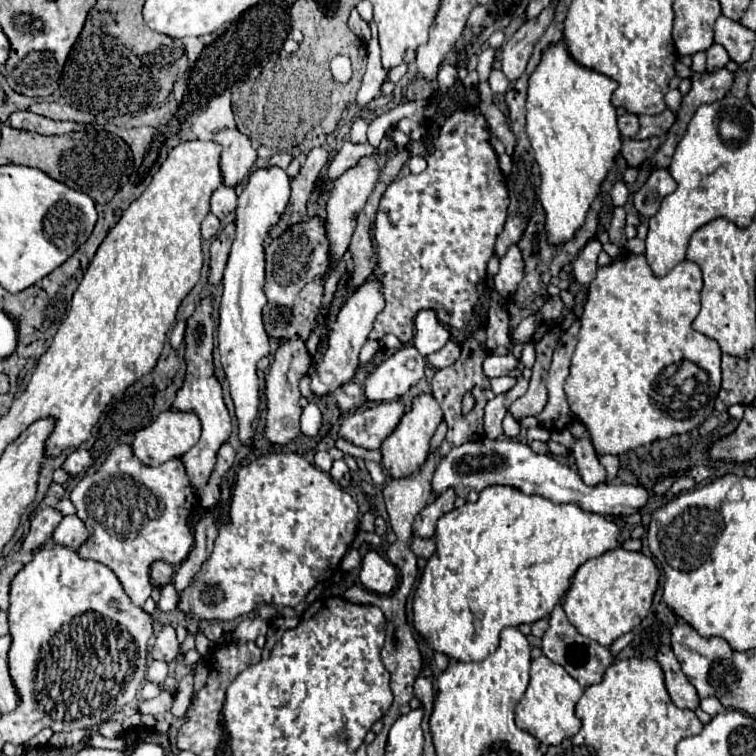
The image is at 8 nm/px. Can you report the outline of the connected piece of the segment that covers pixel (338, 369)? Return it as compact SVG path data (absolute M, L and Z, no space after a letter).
M367 280L363 286L359 286L353 296L343 304L335 324L333 324L333 330L329 334L329 346L327 346L327 352L323 354L321 362L317 364L317 370L315 374L311 376L311 390L315 394L327 394L327 392L335 392L341 384L349 382L359 366L359 350L363 348L363 344L367 342L367 336L373 328L373 322L375 322L375 316L383 310L385 306L385 300L383 300L383 294L381 294L381 284L375 282L375 280Z

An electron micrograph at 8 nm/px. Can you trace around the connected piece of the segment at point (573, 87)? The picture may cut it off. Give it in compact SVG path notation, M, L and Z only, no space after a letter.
M563 42L543 54L541 64L529 78L527 136L541 170L539 200L545 210L545 232L551 246L569 242L581 230L601 182L621 150L617 114L611 106L615 88L615 80L579 66Z

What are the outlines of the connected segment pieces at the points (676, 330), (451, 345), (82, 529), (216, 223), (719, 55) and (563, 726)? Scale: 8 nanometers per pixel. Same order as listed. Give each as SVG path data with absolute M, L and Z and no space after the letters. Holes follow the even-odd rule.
M629 254L625 260L615 260L609 266L599 268L595 280L589 286L585 310L583 310L583 316L581 316L581 330L579 330L579 336L577 336L577 348L575 348L573 358L571 358L571 374L567 378L567 382L565 382L565 394L569 398L569 406L575 412L575 416L587 426L597 454L613 454L613 456L617 456L617 454L623 454L623 452L633 450L637 446L651 444L653 440L663 440L663 438L669 438L673 434L689 432L689 430L697 428L713 412L713 404L715 404L715 398L717 398L717 392L719 392L719 386L721 386L721 348L713 338L707 338L705 334L695 332L693 326L691 326L693 320L699 314L699 308L701 308L699 306L701 288L703 288L701 268L691 260L679 262L667 276L655 276L643 254ZM689 376L697 378L697 386L695 386L693 392L705 394L705 400L693 398L693 392L681 392L681 386Z
M447 342L439 352L427 356L427 360L429 360L437 370L451 366L457 358L459 358L459 346L457 346L455 342Z
M65 516L53 532L55 544L63 544L73 550L79 550L79 546L83 546L87 542L87 538L89 538L87 526L83 524L83 520L79 516Z
M207 214L207 218L203 220L203 224L201 224L201 234L203 234L203 240L211 240L217 232L219 232L219 228L221 228L221 220L215 216L215 214Z
M713 44L709 50L707 50L707 66L705 66L705 72L715 72L715 70L721 70L725 68L725 64L729 62L729 54L723 46L719 44Z
M539 656L531 662L531 680L515 708L515 724L545 746L561 744L561 740L575 736L581 730L581 720L575 714L575 704L581 694L583 688L565 672L563 666L551 662L545 656Z

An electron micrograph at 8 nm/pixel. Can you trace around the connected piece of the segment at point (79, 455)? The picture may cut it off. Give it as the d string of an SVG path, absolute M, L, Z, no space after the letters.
M79 448L79 450L73 450L73 452L67 456L67 460L63 462L63 468L65 468L71 476L75 476L75 474L79 474L79 472L85 472L91 464L93 464L93 460L91 460L89 450Z

